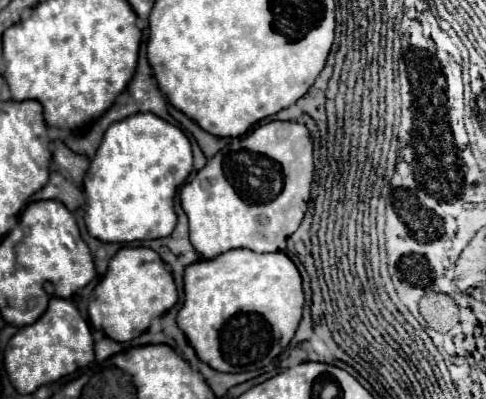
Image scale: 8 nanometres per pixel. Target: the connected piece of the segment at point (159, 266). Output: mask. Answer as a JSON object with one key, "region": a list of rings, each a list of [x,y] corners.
{"region":[[[144,246],[138,248],[120,248],[114,258],[108,264],[108,272],[106,276],[100,280],[100,284],[94,288],[89,299],[88,318],[90,324],[96,330],[101,330],[105,336],[110,336],[114,342],[128,342],[136,336],[140,336],[144,330],[148,330],[150,322],[158,316],[162,316],[164,312],[168,312],[178,300],[178,290],[174,284],[174,278],[170,274],[170,270],[166,268],[166,264],[162,262],[162,258]]]}

